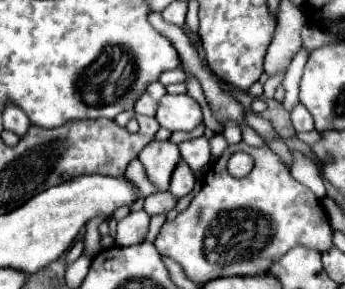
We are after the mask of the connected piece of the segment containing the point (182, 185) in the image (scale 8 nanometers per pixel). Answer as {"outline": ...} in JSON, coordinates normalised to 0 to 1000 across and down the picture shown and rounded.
{"outline":[[[516,557],[504,599],[499,599],[499,626],[493,626],[493,661],[504,668],[504,682],[533,682],[557,661],[562,647],[562,599],[551,592],[551,578],[533,557]]]}

